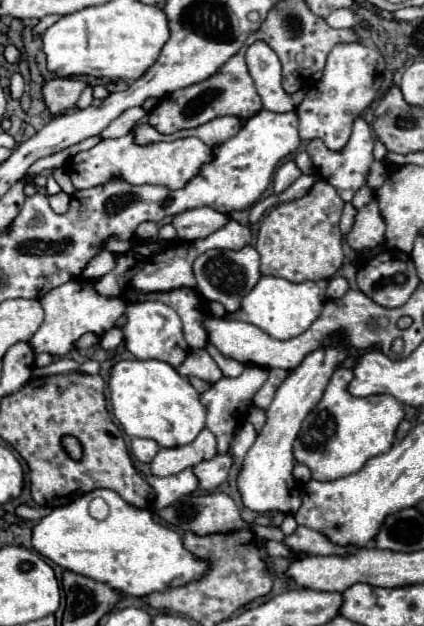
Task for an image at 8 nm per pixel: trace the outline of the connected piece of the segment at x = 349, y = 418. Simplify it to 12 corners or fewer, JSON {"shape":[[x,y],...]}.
{"shape":[[337,368],[303,420],[295,462],[315,480],[359,472],[405,418]]}

